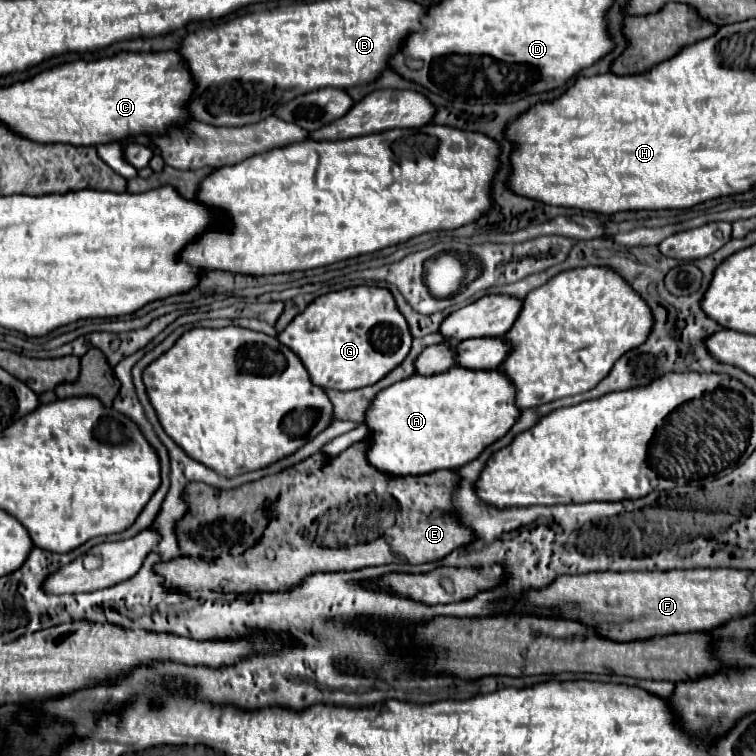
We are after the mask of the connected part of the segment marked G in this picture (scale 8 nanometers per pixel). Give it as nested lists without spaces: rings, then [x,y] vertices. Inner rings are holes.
[[[368,285],[318,297],[278,335],[278,339],[302,359],[316,385],[338,391],[374,385],[404,361],[412,345],[410,327],[398,311],[394,295],[384,287]]]

